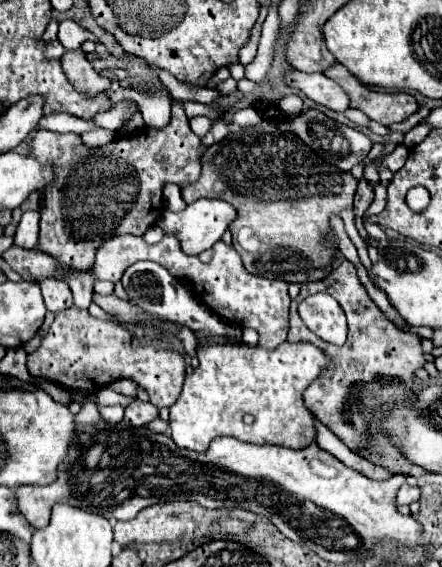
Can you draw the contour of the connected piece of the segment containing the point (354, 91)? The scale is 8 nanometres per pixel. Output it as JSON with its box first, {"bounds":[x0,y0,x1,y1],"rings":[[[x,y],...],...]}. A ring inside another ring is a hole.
{"bounds":[325,63,419,125],"rings":[[[341,63],[331,65],[325,75],[339,83],[339,87],[349,95],[353,109],[363,111],[369,119],[383,125],[401,123],[419,109],[417,101],[409,93],[383,93],[367,89]]]}

